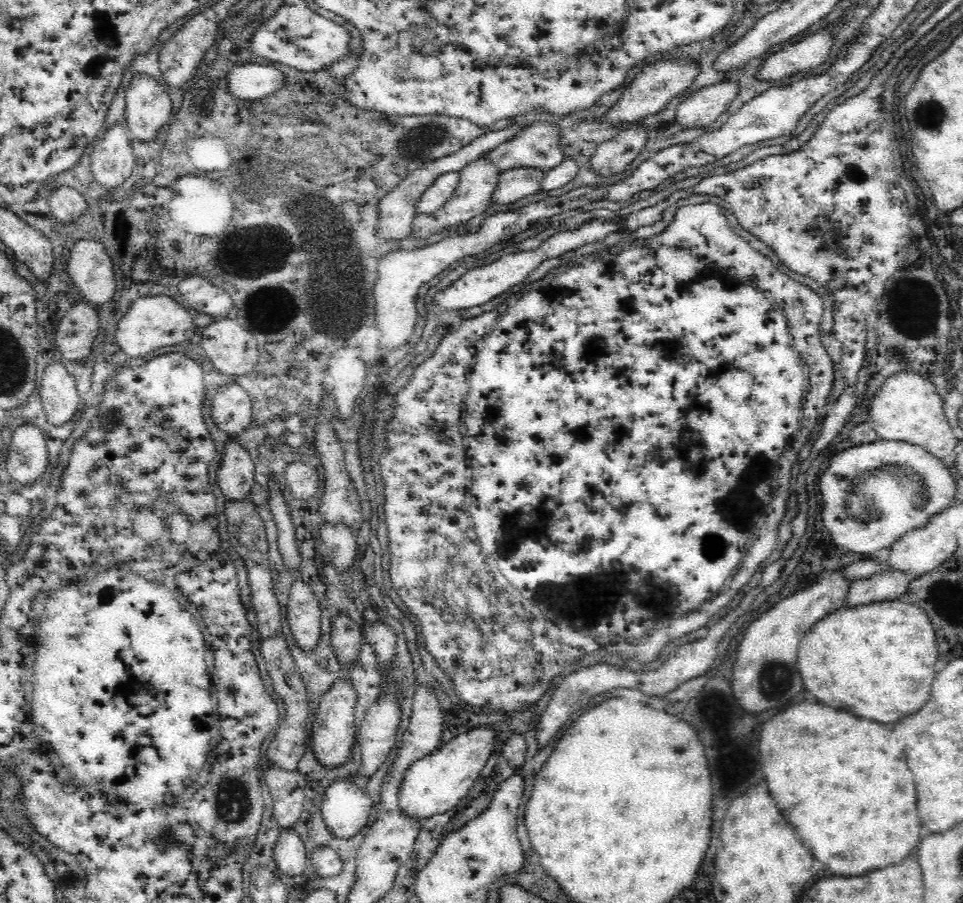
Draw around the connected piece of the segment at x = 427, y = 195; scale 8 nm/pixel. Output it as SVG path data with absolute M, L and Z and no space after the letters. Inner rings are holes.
M459 172L440 174L432 182L432 186L428 186L426 192L420 196L420 200L416 202L416 214L429 215L436 212L454 194L459 178Z

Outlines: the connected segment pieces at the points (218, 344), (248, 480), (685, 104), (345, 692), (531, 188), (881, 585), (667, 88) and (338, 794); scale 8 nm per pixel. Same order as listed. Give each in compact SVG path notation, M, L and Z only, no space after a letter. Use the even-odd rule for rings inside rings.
M228 318L206 326L202 346L214 366L230 378L250 374L258 364L254 336Z
M230 437L224 444L224 456L221 459L216 482L222 494L230 502L251 499L250 489L255 483L254 463L235 437Z
M725 80L704 88L696 90L693 96L684 99L677 107L674 122L682 125L684 129L692 127L704 127L715 122L716 118L725 112L726 108L738 96L738 83L732 80Z
M339 677L330 683L328 690L320 697L319 709L313 719L311 739L312 752L318 759L318 764L322 766L323 772L326 768L333 770L350 759L352 747L357 742L354 734L356 700L358 695L354 685L347 678Z
M530 167L506 169L498 176L498 184L490 202L512 204L522 197L538 192L544 173L542 169Z
M899 570L856 580L846 593L844 608L904 599L909 584L910 581L906 580L904 573L900 573Z
M680 57L656 61L642 67L633 81L626 85L621 98L616 100L616 105L606 112L606 116L602 120L611 125L636 123L641 118L662 110L670 103L670 100L687 90L688 86L694 82L694 78L698 76L698 72L700 72L700 63Z
M352 775L338 778L325 788L321 804L322 820L336 838L352 838L371 822L372 799L364 785L360 787L354 783Z

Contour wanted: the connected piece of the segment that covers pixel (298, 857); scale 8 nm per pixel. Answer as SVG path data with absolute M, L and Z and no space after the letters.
M292 827L280 829L273 849L276 866L286 876L299 876L307 866L306 847Z

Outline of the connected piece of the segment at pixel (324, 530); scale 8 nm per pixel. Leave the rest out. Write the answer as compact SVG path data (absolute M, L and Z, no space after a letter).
M324 521L320 525L320 534L332 555L332 563L336 569L340 569L340 571L345 569L356 554L356 542L354 542L356 532L342 523L326 523Z

